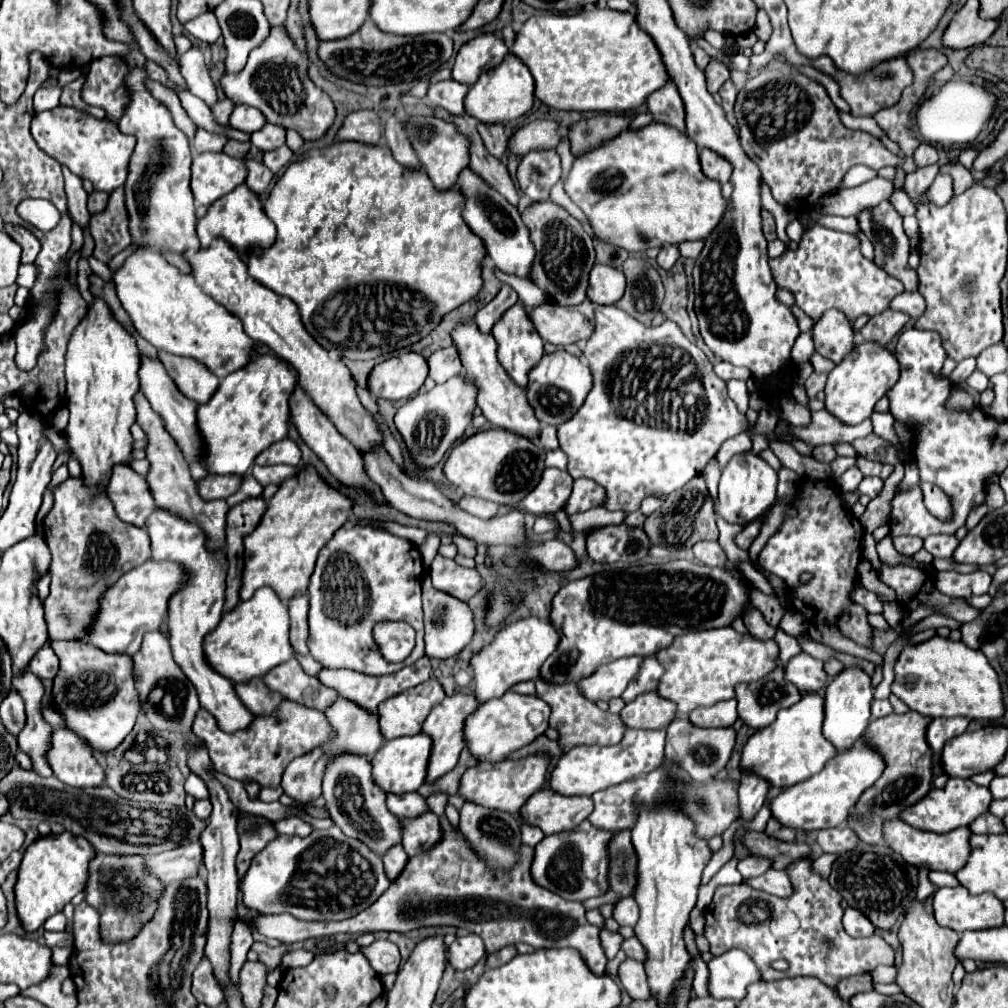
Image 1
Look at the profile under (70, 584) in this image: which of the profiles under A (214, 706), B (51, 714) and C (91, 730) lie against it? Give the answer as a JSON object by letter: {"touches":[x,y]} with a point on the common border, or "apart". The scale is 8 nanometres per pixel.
{"A":{"touches":[149,542]},"B":"apart","C":{"touches":[68,639]}}

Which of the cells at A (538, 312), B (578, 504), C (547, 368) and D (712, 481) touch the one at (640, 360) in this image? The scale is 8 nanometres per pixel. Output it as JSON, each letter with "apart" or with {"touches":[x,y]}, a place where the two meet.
{"A":{"touches":[591,333]},"B":{"touches":[597,484]},"C":{"touches":[586,394]},"D":{"touches":[706,465]}}

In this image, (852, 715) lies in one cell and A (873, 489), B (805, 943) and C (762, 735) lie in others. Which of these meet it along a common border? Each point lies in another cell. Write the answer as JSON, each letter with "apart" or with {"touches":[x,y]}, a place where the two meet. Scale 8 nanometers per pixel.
{"A":"apart","B":"apart","C":{"touches":[822,724]}}

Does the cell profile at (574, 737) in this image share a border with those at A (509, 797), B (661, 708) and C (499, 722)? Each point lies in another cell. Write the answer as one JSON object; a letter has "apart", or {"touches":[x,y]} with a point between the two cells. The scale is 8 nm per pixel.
{"A":{"touches":[532,754]},"B":{"touches":[622,722]},"C":{"touches":[548,705]}}

